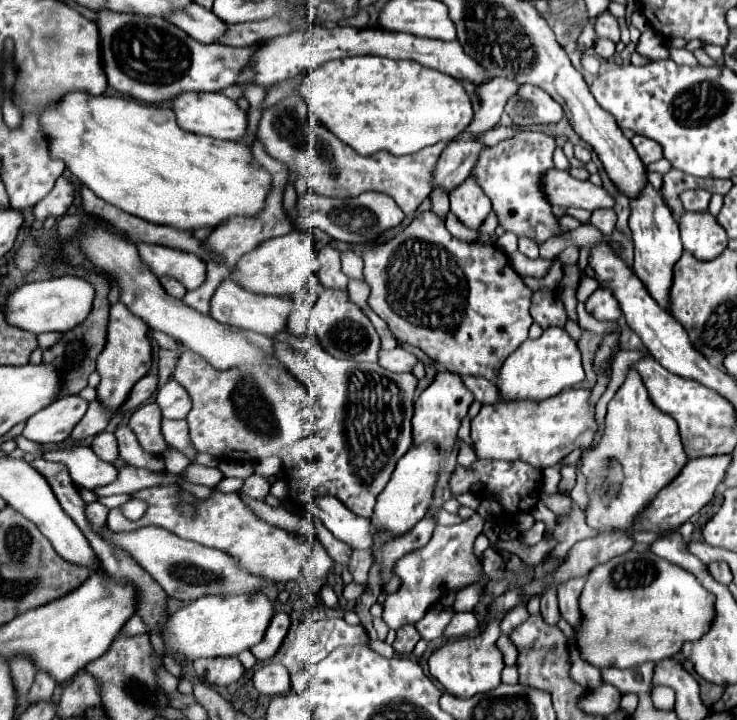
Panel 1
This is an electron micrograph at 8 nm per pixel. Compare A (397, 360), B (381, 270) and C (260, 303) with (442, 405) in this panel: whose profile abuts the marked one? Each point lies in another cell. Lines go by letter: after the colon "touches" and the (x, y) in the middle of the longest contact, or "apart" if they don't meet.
A: apart
B: touches (450, 371)
C: apart

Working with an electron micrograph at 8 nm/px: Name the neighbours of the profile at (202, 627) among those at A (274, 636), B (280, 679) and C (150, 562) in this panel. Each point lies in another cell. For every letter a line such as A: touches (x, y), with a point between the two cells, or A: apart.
A: touches (265, 631)
B: apart
C: touches (225, 594)

